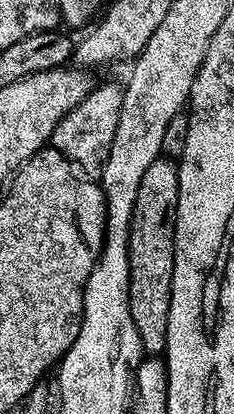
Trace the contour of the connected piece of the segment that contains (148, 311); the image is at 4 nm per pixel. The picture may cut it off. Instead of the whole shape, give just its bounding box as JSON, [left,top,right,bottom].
[130,156,179,356]

